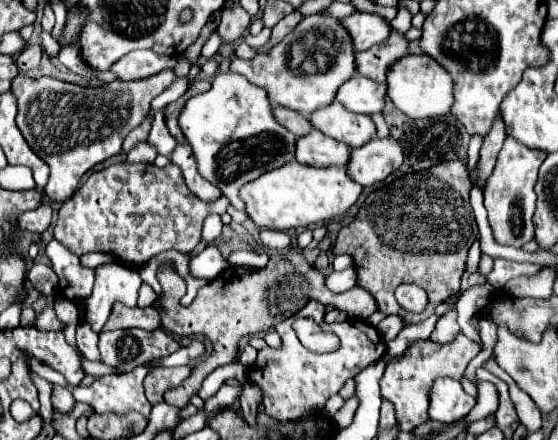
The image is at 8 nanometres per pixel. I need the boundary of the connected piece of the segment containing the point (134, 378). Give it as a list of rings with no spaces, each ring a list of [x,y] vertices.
[[[136,368],[124,376],[102,376],[90,386],[76,386],[72,394],[78,402],[90,404],[98,414],[124,414],[128,410],[138,410],[148,416],[152,406],[146,400],[142,386],[148,372],[148,368]]]

